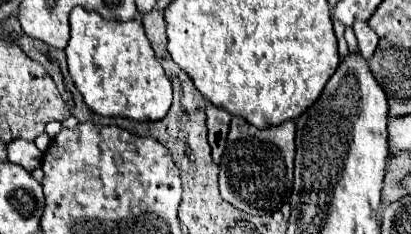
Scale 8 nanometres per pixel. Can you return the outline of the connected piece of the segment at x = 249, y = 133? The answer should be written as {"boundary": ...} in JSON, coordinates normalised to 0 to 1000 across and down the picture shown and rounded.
{"boundary":[[[567,496],[562,513],[562,556],[552,581],[552,632],[538,675],[538,735],[533,735],[533,812],[538,846],[547,846],[557,872],[577,880],[582,897],[601,915],[664,915],[669,897],[684,889],[708,838],[708,795],[713,795],[713,675],[718,675],[718,530],[713,521],[689,521],[679,538],[655,538],[655,547],[620,547],[606,521],[596,521],[582,496]]]}

